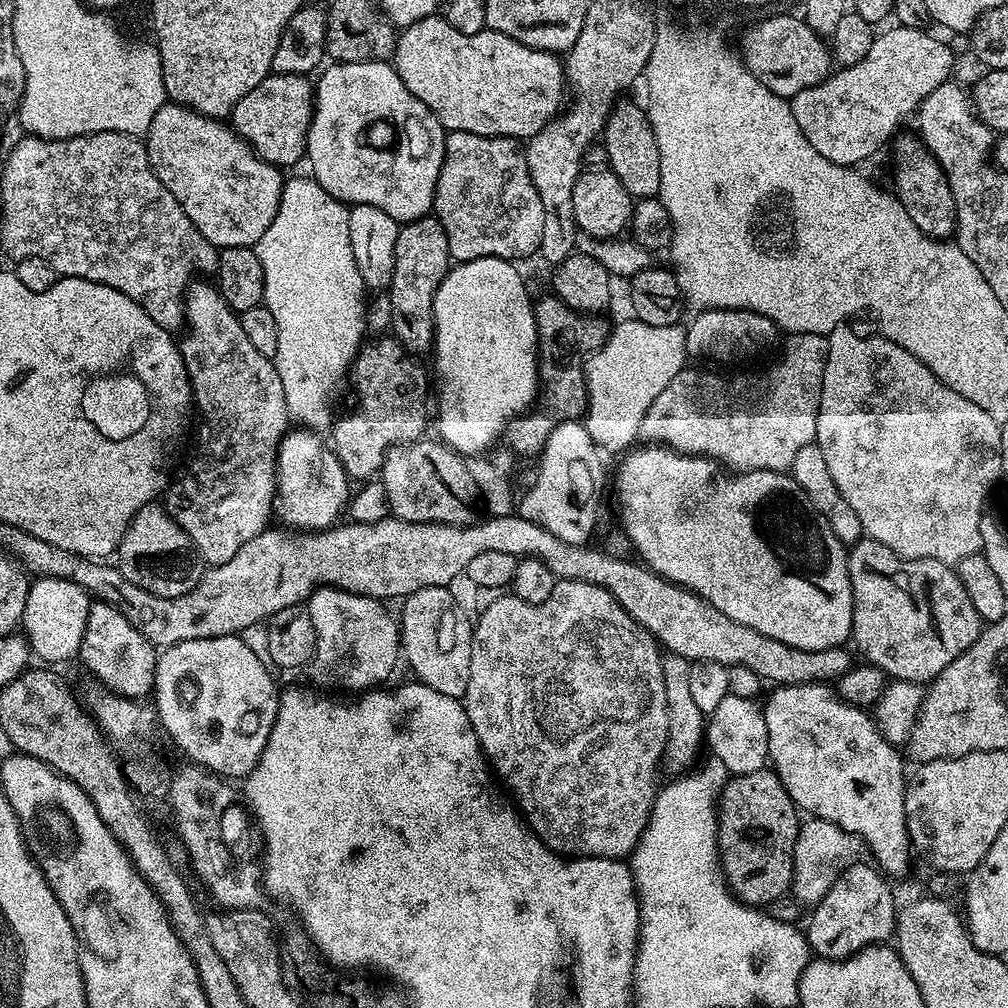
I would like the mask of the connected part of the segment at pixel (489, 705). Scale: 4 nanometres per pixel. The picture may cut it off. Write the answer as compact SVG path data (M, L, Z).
M557 579L550 598L540 605L524 602L515 594L505 594L486 606L479 615L481 616L475 617L472 629L470 683L466 686L462 703L491 771L499 777L502 784L504 779L503 787L516 795L515 803L528 827L553 852L565 858L627 857L648 825L648 816L652 812L652 804L658 791L656 764L658 768L664 759L664 747L668 737L668 703L666 682L662 678L660 645L646 629L634 622L634 618L630 618L630 614L626 614L626 610L622 610L620 603L605 588L581 580Z

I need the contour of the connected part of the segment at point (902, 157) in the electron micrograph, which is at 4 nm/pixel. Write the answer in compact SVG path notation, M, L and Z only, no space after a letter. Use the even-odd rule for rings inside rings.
M897 135L891 141L891 146L892 160L897 168L894 195L902 202L906 214L910 214L910 222L914 222L914 226L918 226L922 234L933 236L936 240L948 240L956 231L956 207L948 175L929 154L919 135Z

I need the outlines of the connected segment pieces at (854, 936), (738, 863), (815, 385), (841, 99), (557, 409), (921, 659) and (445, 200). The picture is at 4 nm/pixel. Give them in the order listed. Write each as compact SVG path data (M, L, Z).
M864 862L848 865L819 904L811 909L812 917L808 920L808 928L806 927L809 949L825 960L845 960L871 944L885 943L895 933L898 915L898 903L892 897L892 888L887 883L891 884L875 867L867 868Z
M763 770L745 776L733 775L729 779L720 791L716 813L716 841L720 847L720 862L725 881L736 899L749 906L766 906L791 889L794 842L798 838L801 823L801 813L775 772Z
M801 332L785 335L783 339L784 349L781 350L776 365L768 372L768 384L761 388L756 380L736 380L733 384L727 384L720 380L716 372L685 366L680 373L674 375L666 390L646 410L639 435L653 445L667 446L686 456L707 457L720 466L725 464L726 467L733 468L731 471L736 474L758 470L784 472L791 469L798 450L813 443L816 438L828 342L818 334Z
M901 25L893 27L873 39L869 53L861 62L841 67L822 83L800 90L789 99L798 128L810 146L830 162L848 167L859 165L858 162L870 157L884 142L886 144L897 133L898 124L951 77L949 74L954 56L942 41L932 38L927 29L912 29Z
M548 294L541 300L535 301L536 309L536 346L538 349L538 375L542 385L542 404L544 408L537 407L529 410L523 416L508 421L508 427L502 433L505 440L520 456L539 457L548 445L548 436L556 428L557 424L565 420L579 421L585 415L588 406L588 390L585 380L585 364L588 357L595 354L607 340L610 324L607 324L600 314L589 314L587 312L576 312L570 306L566 306L554 294Z
M862 538L848 548L848 573L850 574L850 586L852 587L851 643L853 645L856 643L857 649L855 648L855 651L857 653L860 651L867 663L873 664L875 668L881 668L885 677L892 680L905 680L906 682L927 685L935 680L938 674L942 674L942 670L946 670L946 666L950 666L950 662L954 662L954 658L958 658L958 654L970 650L970 646L978 638L982 627L980 615L971 605L970 598L966 595L966 586L962 586L953 565L943 564L937 560L906 560L904 557L894 554L894 550L882 546L882 542L871 538Z
M448 132L433 213L442 222L448 255L457 263L482 257L521 262L539 253L544 225L542 198L534 190L524 148L511 137Z

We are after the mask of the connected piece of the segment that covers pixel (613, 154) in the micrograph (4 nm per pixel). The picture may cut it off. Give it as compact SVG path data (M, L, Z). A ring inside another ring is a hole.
M620 104L608 113L608 120L604 123L602 143L608 155L607 167L616 175L618 182L626 186L626 190L633 198L652 198L659 193L662 182L662 158L658 158L658 142L654 138L652 123L648 121L647 111L636 104Z

